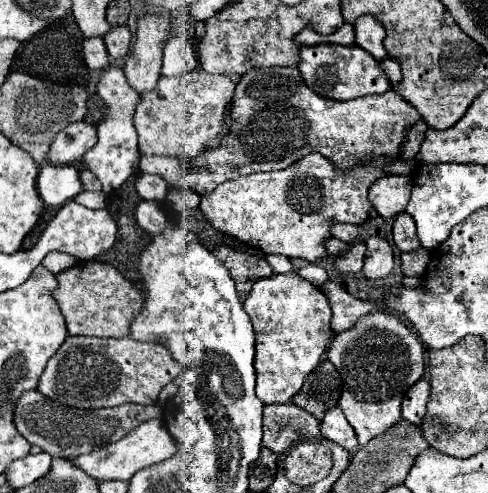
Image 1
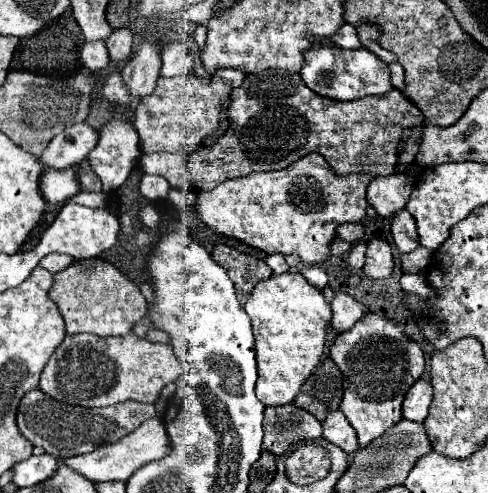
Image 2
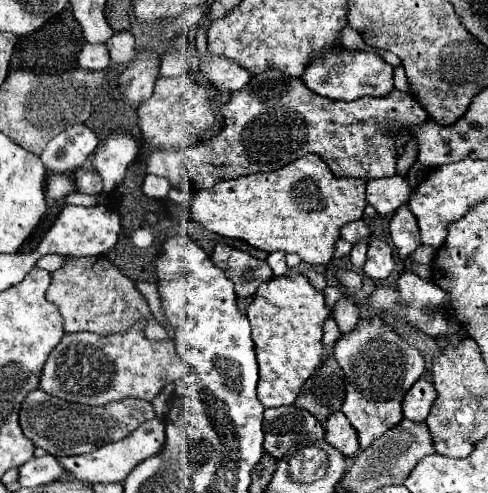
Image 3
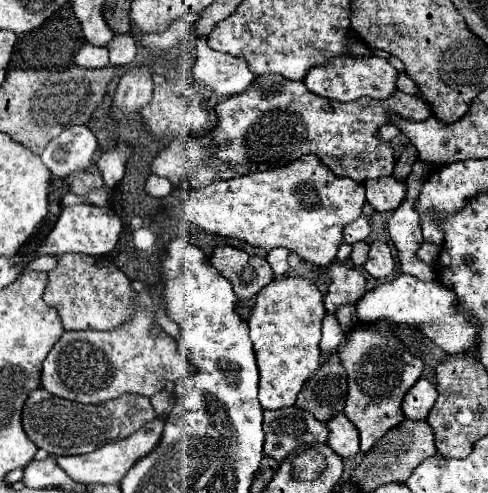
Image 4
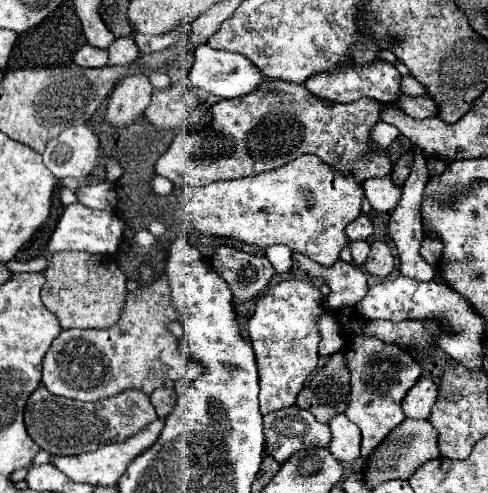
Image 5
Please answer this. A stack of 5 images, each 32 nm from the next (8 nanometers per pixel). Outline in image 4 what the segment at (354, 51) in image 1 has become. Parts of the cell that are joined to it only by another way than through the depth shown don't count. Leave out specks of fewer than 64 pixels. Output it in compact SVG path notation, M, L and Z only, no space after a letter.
M376 54L374 56L336 56L326 66L310 68L308 74L304 76L304 84L306 82L308 82L306 88L310 92L328 100L350 102L362 96L372 96L382 100L396 90L396 68Z

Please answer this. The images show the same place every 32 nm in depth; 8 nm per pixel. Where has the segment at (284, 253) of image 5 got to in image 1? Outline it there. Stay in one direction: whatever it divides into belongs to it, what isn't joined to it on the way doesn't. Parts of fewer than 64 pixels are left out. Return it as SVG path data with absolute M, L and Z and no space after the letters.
M272 254L272 256L266 256L266 260L268 260L268 264L272 266L272 270L276 274L280 274L280 272L296 272L296 266L286 256Z

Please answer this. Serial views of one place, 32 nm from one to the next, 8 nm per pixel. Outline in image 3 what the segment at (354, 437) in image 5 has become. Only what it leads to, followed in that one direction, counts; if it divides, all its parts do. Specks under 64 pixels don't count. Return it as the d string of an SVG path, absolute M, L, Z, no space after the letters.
M332 412L332 416L328 416L328 420L324 422L324 430L326 442L344 452L346 456L354 456L360 450L356 430L350 426L342 412Z

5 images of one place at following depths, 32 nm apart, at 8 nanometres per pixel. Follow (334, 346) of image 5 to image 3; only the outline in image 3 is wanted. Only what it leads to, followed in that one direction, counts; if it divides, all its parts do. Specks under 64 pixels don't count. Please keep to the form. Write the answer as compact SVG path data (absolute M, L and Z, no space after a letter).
M332 318L326 320L326 324L324 324L324 340L322 340L322 342L324 342L326 346L332 346L332 344L338 340L338 336L340 336L340 332L338 332L334 320L332 320Z

